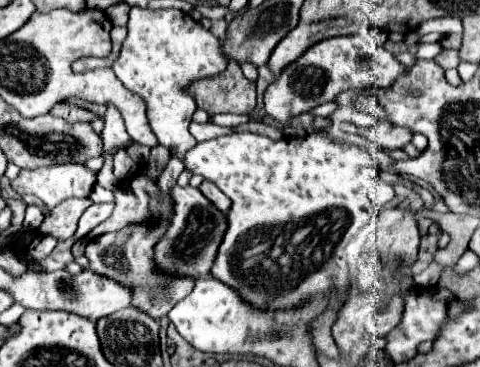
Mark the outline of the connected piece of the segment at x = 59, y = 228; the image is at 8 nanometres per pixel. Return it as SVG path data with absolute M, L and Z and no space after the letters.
M70 198L54 208L52 216L44 218L44 222L36 228L34 234L50 234L56 240L68 240L76 232L78 218L92 202L88 198Z

